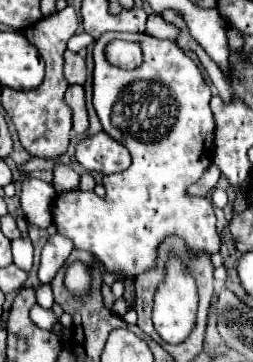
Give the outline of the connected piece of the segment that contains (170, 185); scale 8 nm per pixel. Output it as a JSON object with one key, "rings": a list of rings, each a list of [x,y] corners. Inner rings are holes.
{"rings":[[[106,32],[102,34],[96,42],[94,42],[94,98],[92,98],[92,104],[94,104],[94,110],[102,122],[102,128],[106,134],[110,134],[112,138],[120,138],[120,142],[128,148],[130,156],[132,156],[132,164],[128,170],[120,172],[120,174],[112,174],[112,176],[104,176],[104,186],[106,186],[106,198],[98,198],[94,192],[82,192],[82,190],[74,190],[74,192],[64,192],[64,194],[58,194],[56,200],[54,200],[54,206],[52,206],[52,216],[54,216],[54,222],[58,226],[58,234],[64,234],[68,236],[72,242],[74,242],[74,248],[78,250],[88,250],[88,252],[94,252],[106,266],[108,272],[114,272],[118,276],[118,280],[128,280],[128,278],[136,278],[140,272],[148,270],[150,266],[154,266],[154,260],[156,260],[156,248],[158,244],[164,240],[164,236],[168,234],[178,234],[182,236],[188,246],[194,250],[194,252],[218,252],[220,250],[220,236],[218,236],[218,230],[216,230],[216,216],[214,216],[214,208],[212,204],[206,200],[206,198],[194,198],[194,196],[188,196],[186,194],[186,188],[190,184],[194,184],[196,180],[200,180],[200,176],[204,174],[204,170],[212,164],[212,158],[214,158],[214,116],[212,116],[212,110],[210,110],[210,86],[204,82],[198,66],[194,64],[194,60],[176,46],[176,42],[172,40],[158,40],[158,38],[152,38],[148,34],[118,34],[118,32]],[[112,40],[130,40],[130,42],[140,42],[142,44],[142,50],[144,50],[144,62],[138,70],[120,70],[116,66],[110,66],[106,56],[104,56],[104,46]]]}

